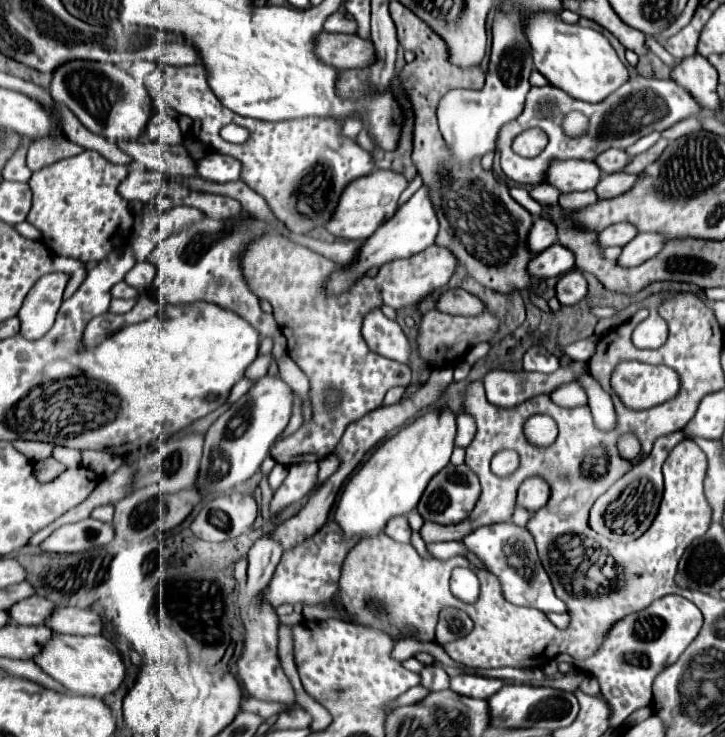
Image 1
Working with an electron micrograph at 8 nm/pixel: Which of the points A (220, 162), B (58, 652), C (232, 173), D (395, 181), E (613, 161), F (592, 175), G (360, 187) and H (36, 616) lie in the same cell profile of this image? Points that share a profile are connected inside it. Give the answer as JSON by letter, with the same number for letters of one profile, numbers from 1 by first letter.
{"A":1,"B":2,"C":1,"D":3,"E":4,"F":5,"G":3,"H":6}

